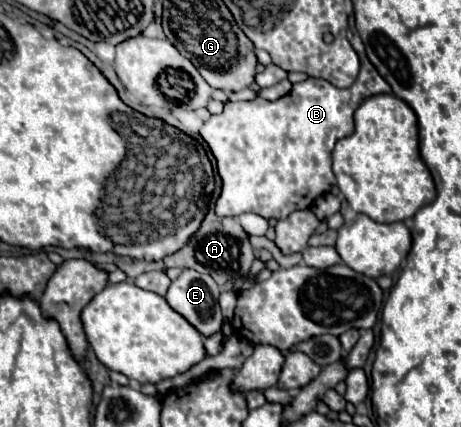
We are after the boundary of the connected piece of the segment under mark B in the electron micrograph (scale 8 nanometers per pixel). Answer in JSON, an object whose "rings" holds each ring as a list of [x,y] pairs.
{"rings":[[[352,39],[356,53],[360,53],[360,73],[358,79],[350,89],[338,89],[324,79],[306,79],[296,83],[292,91],[270,103],[262,97],[254,101],[240,101],[240,103],[226,103],[220,115],[212,115],[200,129],[200,135],[212,149],[218,161],[218,173],[222,177],[222,193],[216,201],[216,215],[230,215],[238,217],[242,213],[256,213],[266,219],[284,219],[296,209],[310,209],[314,199],[328,193],[330,187],[336,183],[332,173],[332,149],[338,139],[350,135],[354,131],[352,115],[356,107],[380,93],[390,93],[390,85],[378,75],[374,65],[368,61],[364,53],[364,45],[360,39]]]}

